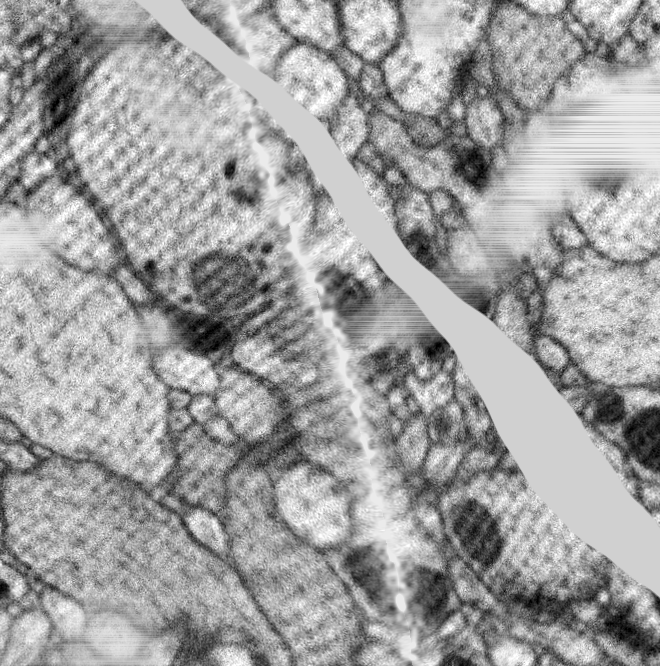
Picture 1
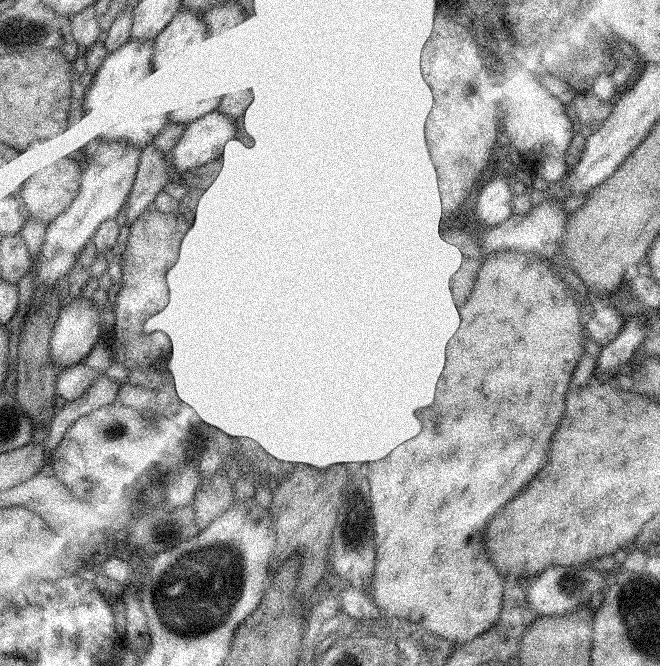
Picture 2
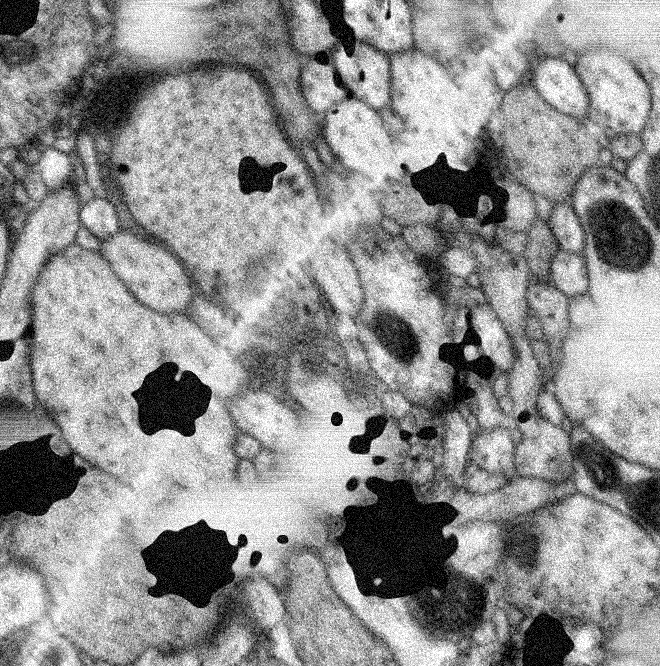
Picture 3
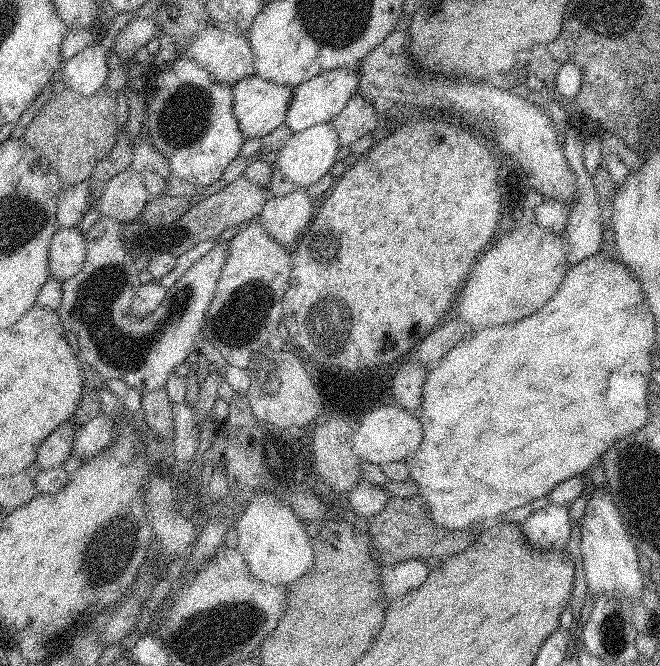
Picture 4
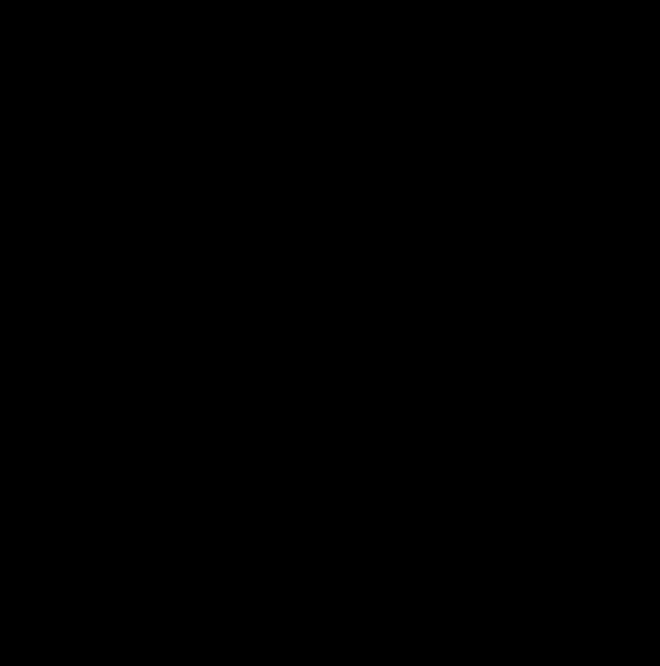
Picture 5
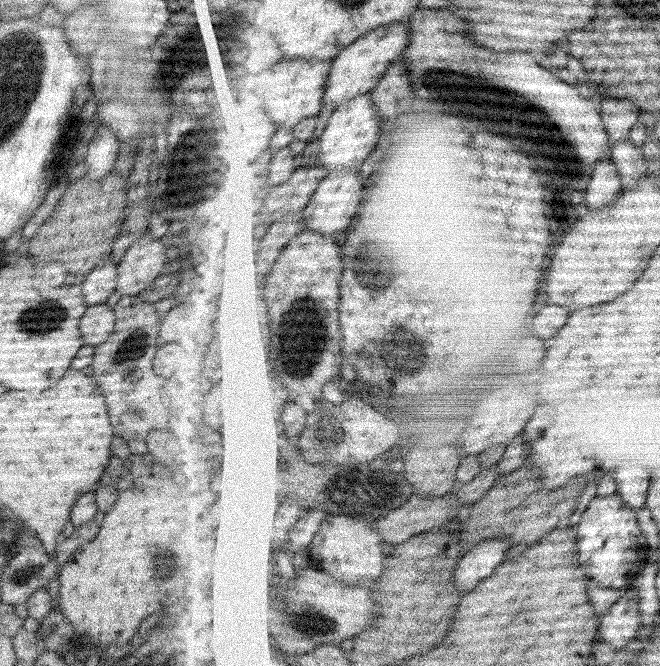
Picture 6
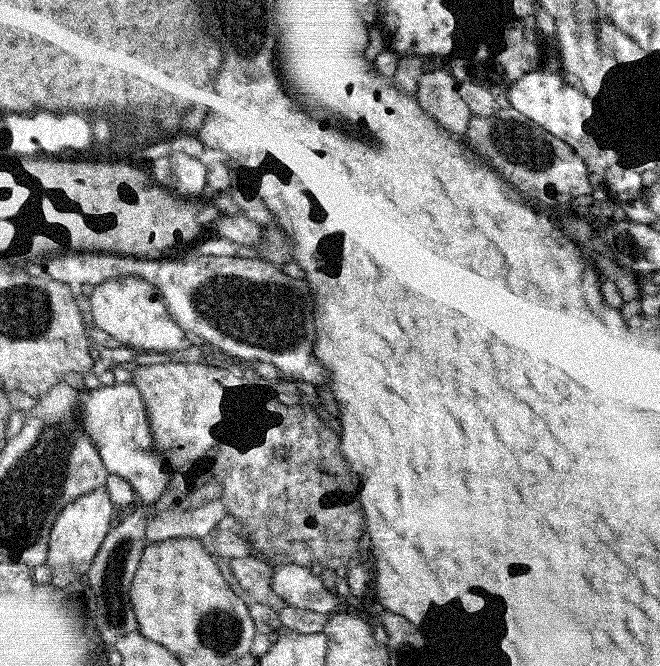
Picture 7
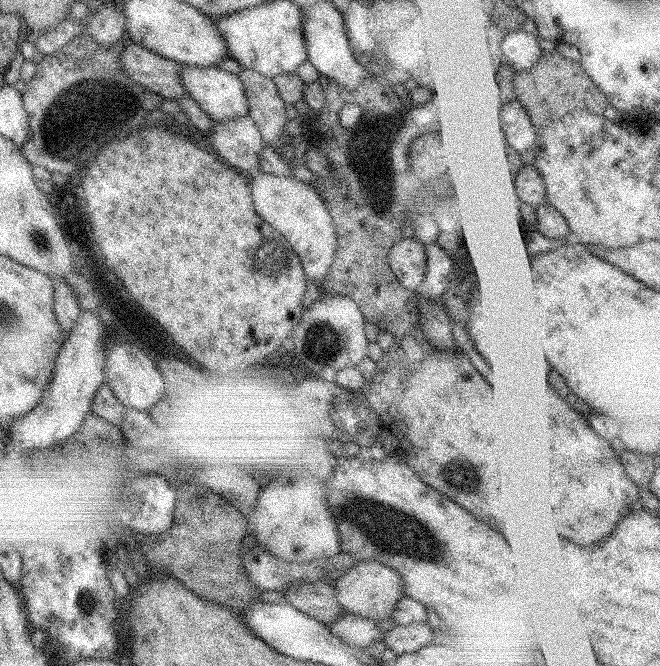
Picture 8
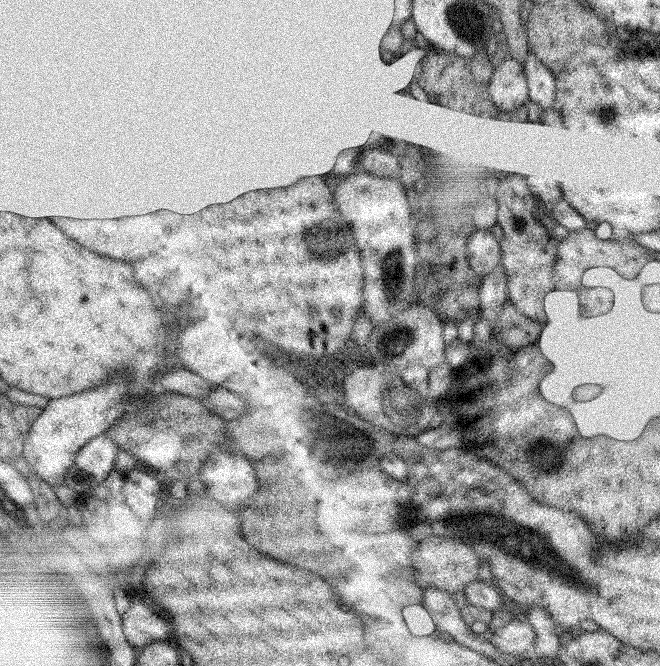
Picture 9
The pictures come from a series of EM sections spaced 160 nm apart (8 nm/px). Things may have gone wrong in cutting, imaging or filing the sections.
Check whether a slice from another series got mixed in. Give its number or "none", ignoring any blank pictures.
7

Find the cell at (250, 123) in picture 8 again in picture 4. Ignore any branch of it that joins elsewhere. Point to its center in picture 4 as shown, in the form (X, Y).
(285, 217)

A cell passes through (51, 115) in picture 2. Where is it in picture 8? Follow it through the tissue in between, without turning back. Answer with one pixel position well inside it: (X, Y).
(555, 87)

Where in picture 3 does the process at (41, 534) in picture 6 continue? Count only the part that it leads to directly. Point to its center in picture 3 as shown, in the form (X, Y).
(655, 399)

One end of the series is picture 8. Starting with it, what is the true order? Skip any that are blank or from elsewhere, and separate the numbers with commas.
8, 9, 6, 4, 1, 3, 2

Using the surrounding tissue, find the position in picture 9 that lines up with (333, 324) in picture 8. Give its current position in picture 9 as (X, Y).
(397, 315)

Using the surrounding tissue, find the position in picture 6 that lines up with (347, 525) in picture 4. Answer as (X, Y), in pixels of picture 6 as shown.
(410, 542)

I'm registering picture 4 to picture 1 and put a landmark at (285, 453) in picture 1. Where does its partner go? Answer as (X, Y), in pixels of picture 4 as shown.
(283, 512)

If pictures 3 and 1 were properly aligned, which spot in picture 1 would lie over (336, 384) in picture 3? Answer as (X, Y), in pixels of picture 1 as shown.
(275, 345)

